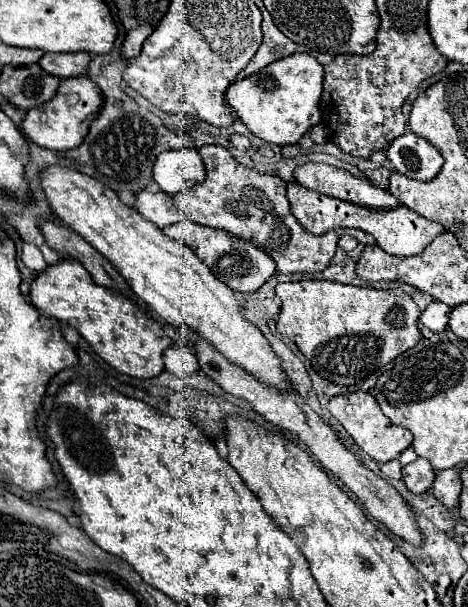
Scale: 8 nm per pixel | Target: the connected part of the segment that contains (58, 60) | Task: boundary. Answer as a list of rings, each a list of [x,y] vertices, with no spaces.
[[[74,52],[74,54],[44,54],[40,58],[40,66],[44,72],[58,76],[58,78],[76,78],[88,72],[90,54],[88,52]]]

